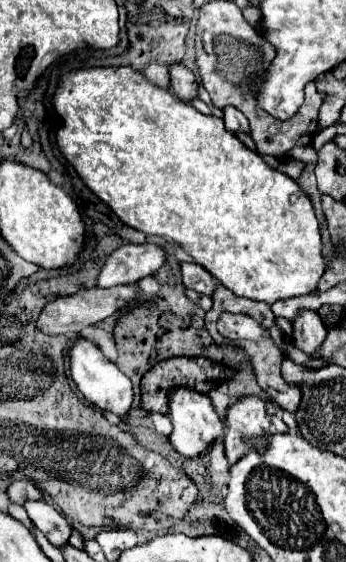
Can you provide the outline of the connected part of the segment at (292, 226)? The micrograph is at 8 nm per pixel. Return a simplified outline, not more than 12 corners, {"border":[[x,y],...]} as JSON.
{"border":[[141,72],[61,80],[57,146],[131,228],[273,304],[309,196]]}

